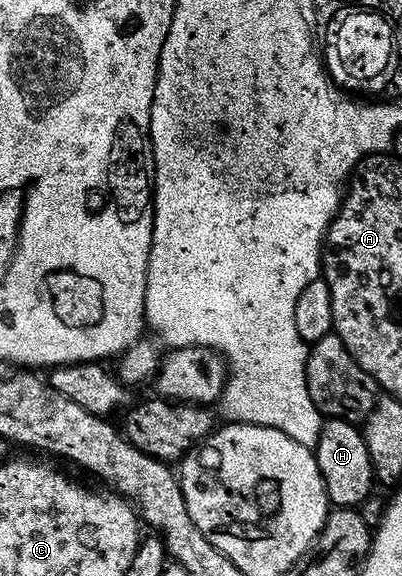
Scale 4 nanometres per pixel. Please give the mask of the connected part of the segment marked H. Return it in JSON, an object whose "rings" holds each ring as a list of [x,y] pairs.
{"rings":[[[325,419],[320,425],[318,442],[314,446],[316,465],[322,474],[329,501],[342,508],[356,508],[374,489],[370,454],[366,450],[364,433],[349,420]]]}

